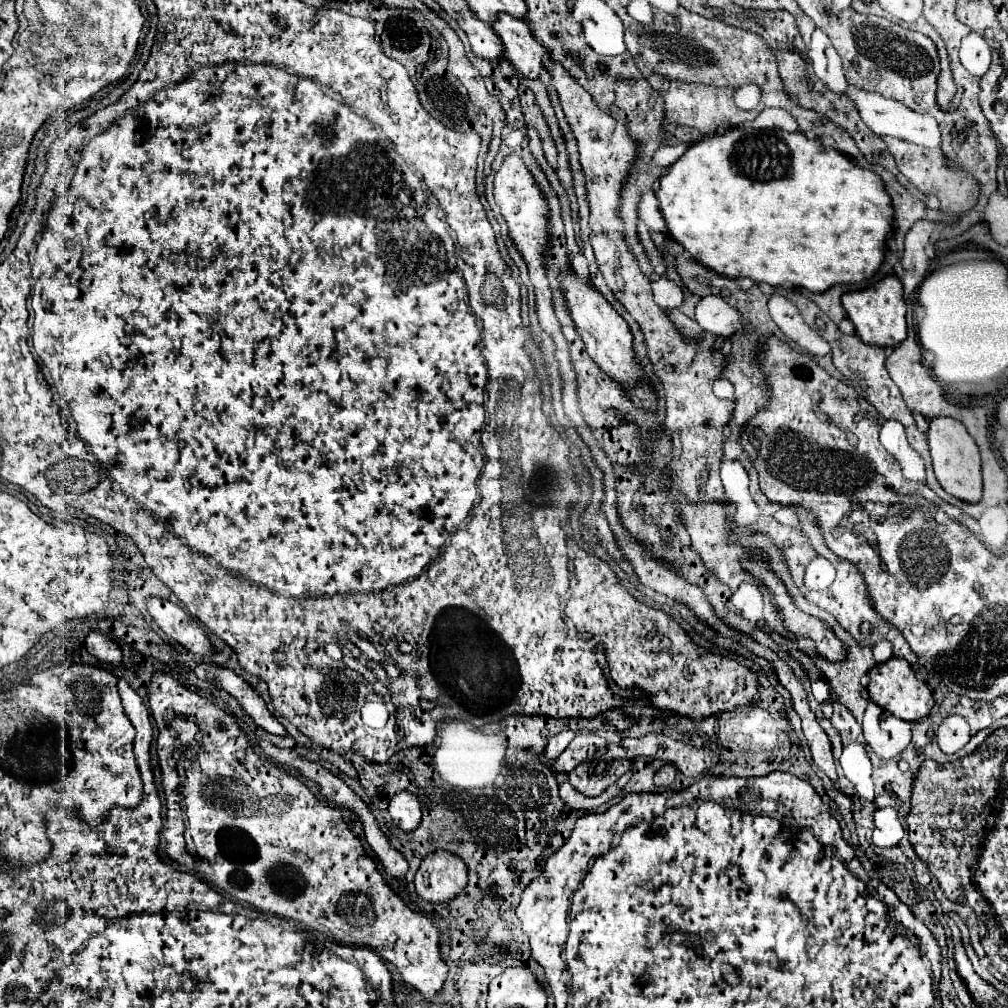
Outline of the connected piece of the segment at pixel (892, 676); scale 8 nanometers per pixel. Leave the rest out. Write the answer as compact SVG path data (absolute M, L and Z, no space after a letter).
M891 657L889 661L879 663L879 665L875 665L869 671L867 691L869 691L869 697L879 707L883 707L885 711L893 713L895 717L899 717L903 721L925 719L929 715L929 711L933 709L933 705L935 705L933 691L927 687L927 683L921 681L921 679L917 679L917 671L909 665L909 661L897 659L897 657Z

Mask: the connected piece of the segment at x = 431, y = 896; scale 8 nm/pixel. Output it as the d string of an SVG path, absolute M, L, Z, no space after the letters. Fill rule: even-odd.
M445 849L429 853L415 873L415 889L425 901L441 903L453 899L467 885L465 861Z

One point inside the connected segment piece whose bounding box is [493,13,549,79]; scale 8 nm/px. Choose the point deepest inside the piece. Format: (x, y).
(521, 48)

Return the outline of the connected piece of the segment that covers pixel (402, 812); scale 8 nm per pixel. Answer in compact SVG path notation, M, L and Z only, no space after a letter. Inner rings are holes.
M399 791L389 801L389 813L403 831L413 831L421 821L421 801L409 791Z

